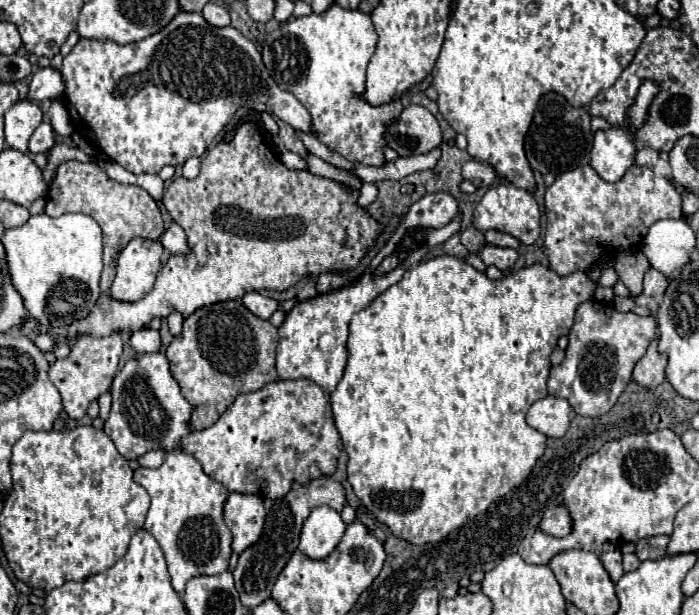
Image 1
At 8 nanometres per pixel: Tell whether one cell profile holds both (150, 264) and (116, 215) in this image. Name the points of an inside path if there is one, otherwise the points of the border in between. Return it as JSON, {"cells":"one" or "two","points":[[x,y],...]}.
{"cells":"two","points":[[109,293],[114,278],[116,277],[116,264],[120,252],[122,252],[122,250],[133,239],[136,238],[145,238],[146,240],[160,241]]}

